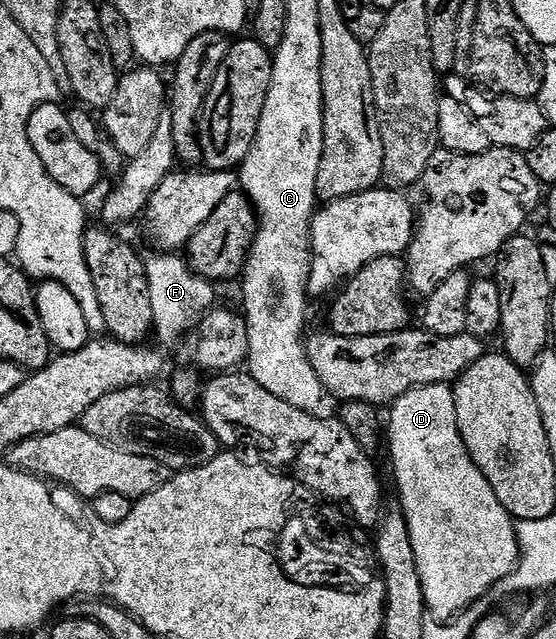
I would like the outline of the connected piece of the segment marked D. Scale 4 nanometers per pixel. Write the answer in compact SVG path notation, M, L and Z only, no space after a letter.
M430 384L409 390L395 403L390 405L391 421L385 424L385 448L391 451L391 468L395 471L395 488L399 491L399 504L403 517L407 519L409 538L413 542L413 558L417 562L417 574L421 578L421 590L423 591L423 603L427 605L428 613L440 622L450 621L460 615L462 608L475 604L486 592L490 593L495 585L507 577L515 565L519 563L519 539L515 533L516 521L507 513L505 506L497 502L497 494L493 494L493 486L481 474L479 467L473 462L469 450L459 433L459 427L455 421L455 393L448 385Z

